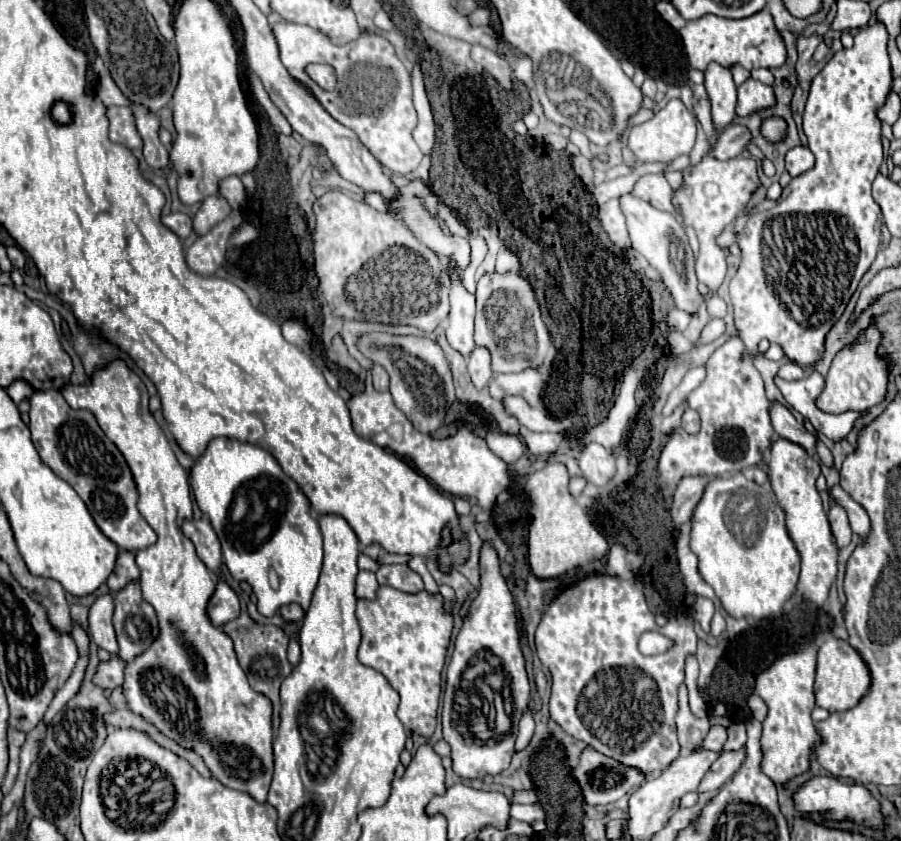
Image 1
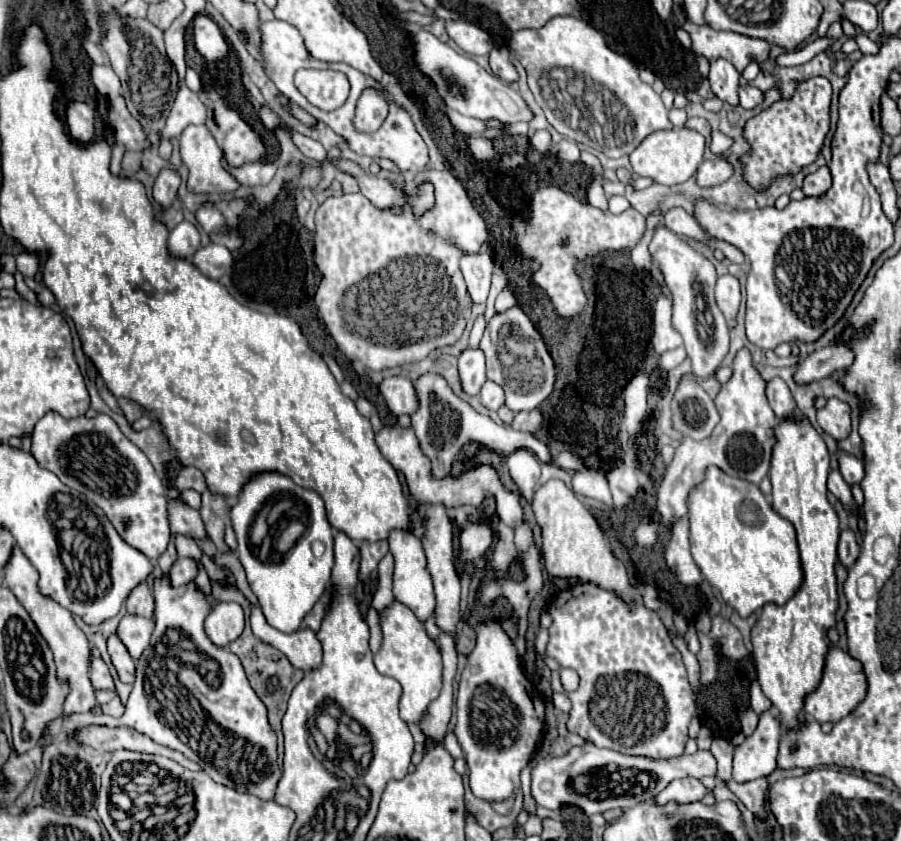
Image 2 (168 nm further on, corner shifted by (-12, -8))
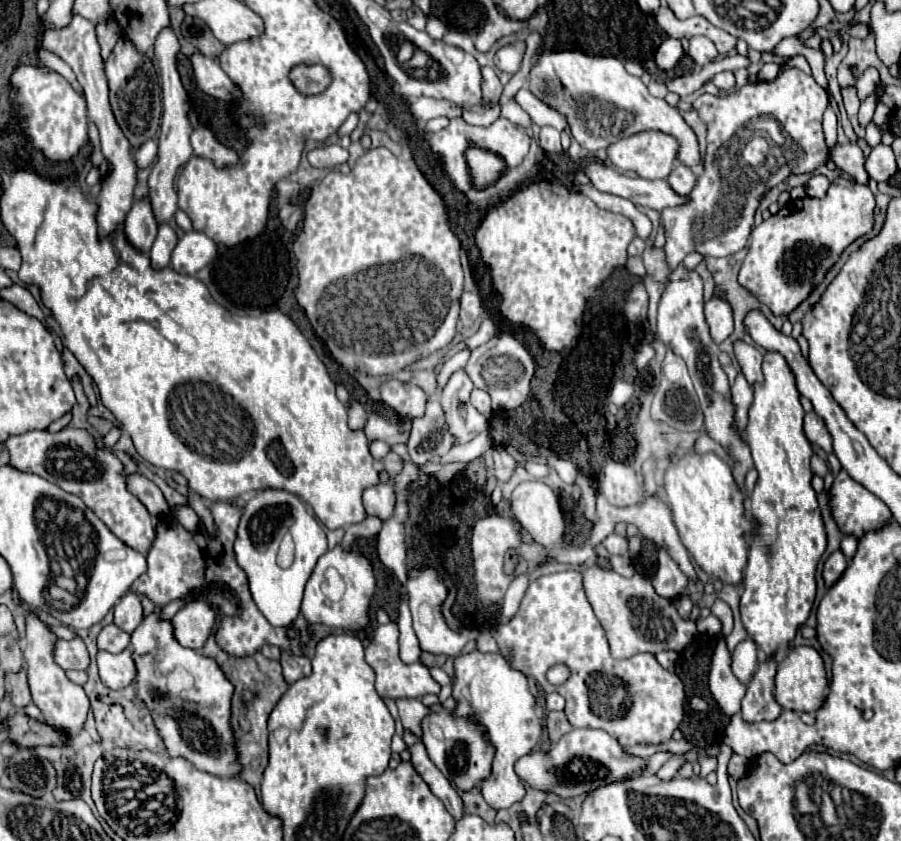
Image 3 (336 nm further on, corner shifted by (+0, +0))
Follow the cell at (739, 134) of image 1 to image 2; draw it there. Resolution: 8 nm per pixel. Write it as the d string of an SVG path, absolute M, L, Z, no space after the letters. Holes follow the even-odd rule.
M720 155L720 157L714 157L710 161L704 161L698 167L696 181L700 187L710 187L710 185L724 183L726 179L730 179L730 175L734 175L734 167L726 155Z

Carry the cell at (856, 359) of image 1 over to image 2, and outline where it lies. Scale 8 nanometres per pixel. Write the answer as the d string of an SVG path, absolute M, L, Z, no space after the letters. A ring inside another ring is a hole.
M830 399L826 407L818 411L818 425L832 435L836 441L846 439L852 429L852 413L850 405L846 405L840 399Z

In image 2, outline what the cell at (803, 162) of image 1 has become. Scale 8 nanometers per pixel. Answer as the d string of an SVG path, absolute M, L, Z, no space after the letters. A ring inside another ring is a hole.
M820 167L818 171L810 173L804 177L804 185L802 185L802 191L804 195L812 195L812 197L818 197L822 193L826 193L826 189L830 187L830 171L828 167Z

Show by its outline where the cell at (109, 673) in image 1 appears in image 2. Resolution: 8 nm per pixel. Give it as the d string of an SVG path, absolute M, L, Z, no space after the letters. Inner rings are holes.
M92 659L92 663L90 663L90 681L92 681L94 689L98 689L98 691L104 691L104 689L116 691L110 669L102 659Z

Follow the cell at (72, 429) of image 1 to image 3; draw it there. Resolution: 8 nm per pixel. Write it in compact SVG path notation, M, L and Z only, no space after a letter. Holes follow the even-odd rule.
M62 429L58 433L28 431L2 443L10 451L10 467L40 475L66 493L78 495L90 511L128 547L146 555L154 541L154 523L148 509L126 489L122 463L110 453L98 449L94 439L82 429Z

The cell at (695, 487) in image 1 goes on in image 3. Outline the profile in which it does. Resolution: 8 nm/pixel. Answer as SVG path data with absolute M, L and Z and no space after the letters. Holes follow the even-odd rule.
M660 549L658 551L658 571L654 575L654 589L658 595L674 599L684 595L684 589L688 587L688 577L674 565L670 555Z

